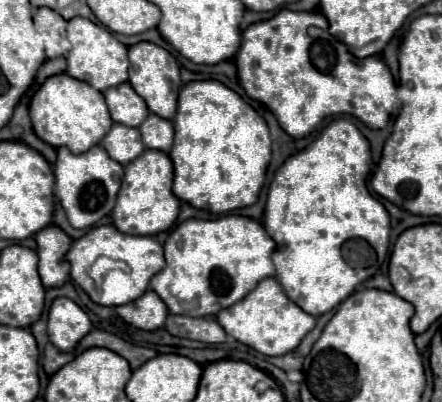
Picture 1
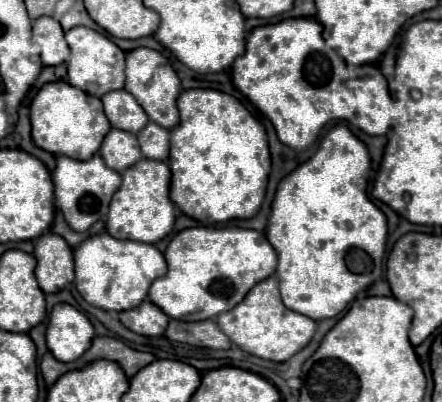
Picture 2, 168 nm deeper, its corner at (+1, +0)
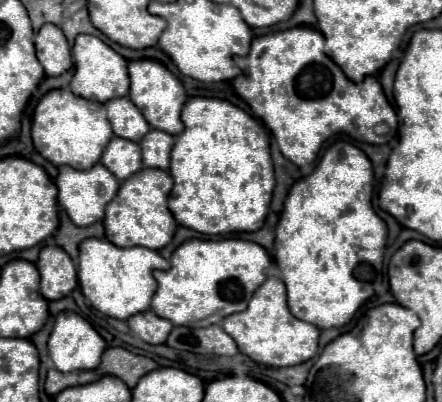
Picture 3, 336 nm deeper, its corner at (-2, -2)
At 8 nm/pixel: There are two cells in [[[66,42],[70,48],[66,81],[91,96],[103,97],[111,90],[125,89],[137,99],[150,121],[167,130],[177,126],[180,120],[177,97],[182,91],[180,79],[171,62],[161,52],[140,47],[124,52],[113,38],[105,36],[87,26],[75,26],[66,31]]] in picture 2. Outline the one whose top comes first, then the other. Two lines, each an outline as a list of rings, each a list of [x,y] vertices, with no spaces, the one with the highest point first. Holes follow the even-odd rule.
[[[87,26],[70,28],[66,31],[65,38],[70,48],[66,74],[66,81],[69,84],[99,99],[111,90],[124,89],[126,52],[115,44],[113,38]]]
[[[147,47],[134,48],[126,52],[125,75],[124,89],[137,99],[137,103],[140,103],[148,114],[150,121],[164,126],[169,131],[177,126],[180,114],[176,102],[182,91],[182,85],[171,62],[164,54]]]

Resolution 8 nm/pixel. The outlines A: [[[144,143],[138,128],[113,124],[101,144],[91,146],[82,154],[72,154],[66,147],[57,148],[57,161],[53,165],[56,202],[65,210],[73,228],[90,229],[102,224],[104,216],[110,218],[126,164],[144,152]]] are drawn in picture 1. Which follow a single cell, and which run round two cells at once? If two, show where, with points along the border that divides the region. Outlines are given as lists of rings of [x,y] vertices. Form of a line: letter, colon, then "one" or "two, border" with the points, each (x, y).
A: two, border (101, 144), (103, 149), (123, 167)

